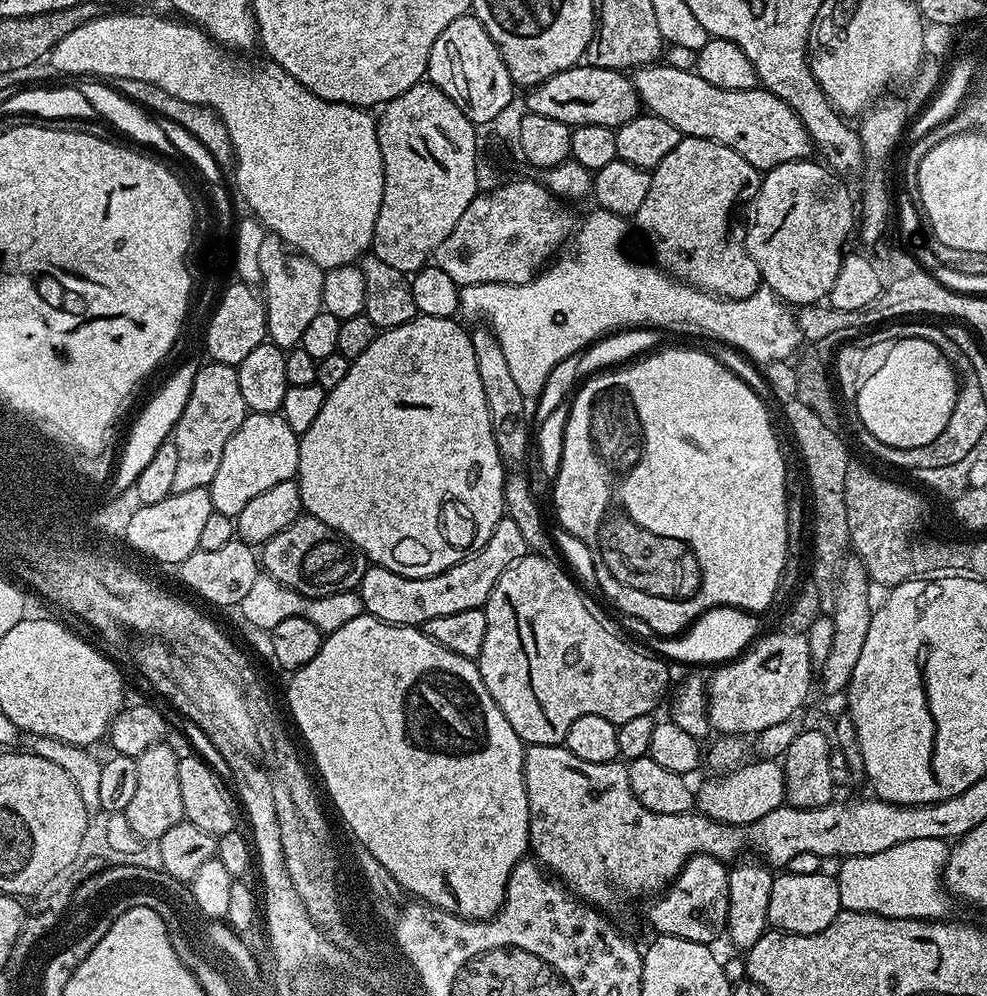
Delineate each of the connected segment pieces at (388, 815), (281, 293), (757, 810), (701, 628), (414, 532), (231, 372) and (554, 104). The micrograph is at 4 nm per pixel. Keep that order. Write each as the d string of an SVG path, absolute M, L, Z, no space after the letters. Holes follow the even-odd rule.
M361 614L354 618L354 622L346 622L346 626L327 633L318 654L314 654L306 666L295 669L291 676L288 708L292 711L292 720L312 751L312 760L324 779L324 788L333 806L340 811L341 818L356 835L359 847L374 854L380 867L396 879L397 885L405 893L416 895L413 897L417 901L433 904L436 908L452 912L455 916L465 916L468 920L487 920L496 915L496 911L504 904L508 879L514 866L519 860L525 859L529 851L530 810L524 781L526 745L518 738L518 734L514 734L514 726L506 722L506 714L498 710L494 698L490 698L490 690L486 690L482 682L479 667L464 656L446 650L446 646L438 646L438 642L434 642L419 627L387 624L373 616Z
M271 234L264 237L262 251L258 253L258 266L262 266L260 284L264 288L262 299L268 323L267 339L279 348L291 350L299 345L302 334L306 334L312 319L323 309L322 282L325 269L289 248L279 236Z
M779 759L756 760L745 762L739 768L723 774L711 777L713 780L705 782L695 793L694 800L699 811L707 816L709 820L716 820L719 824L753 824L758 818L766 818L770 810L781 807L786 800L786 778L784 777L784 765Z
M718 607L706 611L680 635L675 637L662 637L658 635L646 622L634 618L632 615L621 617L623 631L628 630L639 643L644 642L653 653L663 659L686 664L712 664L716 666L728 663L737 658L741 653L747 651L749 646L759 637L761 617L744 609L736 607ZM642 641L642 642L641 642ZM672 659L672 660L671 660Z
M417 314L410 322L406 322L402 326L394 326L393 328L385 328L375 338L374 342L370 342L369 348L363 354L358 354L356 360L351 361L346 370L346 378L342 378L342 382L338 382L338 386L334 386L334 390L326 393L322 402L322 411L319 412L318 418L314 418L314 423L310 425L310 430L306 430L300 436L300 471L298 473L298 483L300 485L300 503L303 511L307 515L318 518L322 522L326 522L326 526L330 526L334 530L342 533L350 542L354 542L354 546L358 546L363 550L365 556L373 565L390 570L394 574L402 574L410 578L426 578L433 576L439 572L444 572L450 566L454 566L458 562L462 562L468 556L473 556L478 550L482 550L482 546L486 546L486 542L490 542L490 534L494 534L494 526L498 526L498 522L506 515L504 511L504 477L506 475L506 464L500 455L498 446L494 442L494 430L490 422L490 406L486 406L486 394L482 390L482 377L478 375L478 362L474 362L474 346L469 329L463 328L459 324L459 319L447 316L446 318L434 318L433 316L421 316Z
M207 363L199 365L186 408L171 432L170 439L174 446L178 446L173 492L198 490L212 484L214 474L218 474L218 465L222 463L222 450L226 450L226 442L234 438L234 430L238 430L238 426L242 426L248 417L249 410L238 386L235 367L231 364Z
M587 62L546 78L546 82L536 85L527 96L527 111L546 114L546 118L554 118L569 126L597 124L615 130L642 112L640 95L636 93L631 79L623 71L614 68L593 68Z

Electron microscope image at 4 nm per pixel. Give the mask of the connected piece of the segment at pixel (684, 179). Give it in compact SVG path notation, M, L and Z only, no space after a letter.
M685 136L679 142L678 146L674 146L674 150L670 150L670 154L666 154L666 158L662 158L662 162L658 162L656 168L651 169L652 177L650 178L650 190L646 194L642 206L638 206L634 217L634 224L640 227L642 235L648 239L648 244L652 247L652 252L656 255L655 263L659 265L668 275L681 280L683 284L690 288L698 288L702 292L711 292L712 295L721 297L725 300L737 300L743 296L748 296L751 292L761 287L760 271L758 266L754 266L754 262L750 258L747 248L737 246L732 248L732 207L740 200L740 195L754 198L760 189L760 181L762 179L761 169L750 166L750 162L746 162L746 158L742 158L742 154L738 154L734 150L730 150L730 146L722 146L715 144L713 140L706 138L694 138L693 136Z

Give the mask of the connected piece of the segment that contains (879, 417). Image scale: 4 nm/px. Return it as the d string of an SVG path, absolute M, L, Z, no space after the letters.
M900 338L884 356L884 361L865 375L860 388L854 394L856 412L860 415L863 431L869 432L878 442L891 448L917 448L926 446L926 442L934 442L942 430L946 430L946 422L950 422L950 410L954 410L958 381L951 364L942 354L940 347L934 342L922 338Z

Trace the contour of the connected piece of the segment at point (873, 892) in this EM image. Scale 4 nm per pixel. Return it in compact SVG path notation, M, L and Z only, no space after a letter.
M914 838L914 842L890 846L890 850L882 850L882 854L847 857L841 863L844 865L838 871L836 882L841 909L845 912L877 912L890 918L941 919L947 913L944 911L949 900L942 887L949 851L949 845L938 838Z

